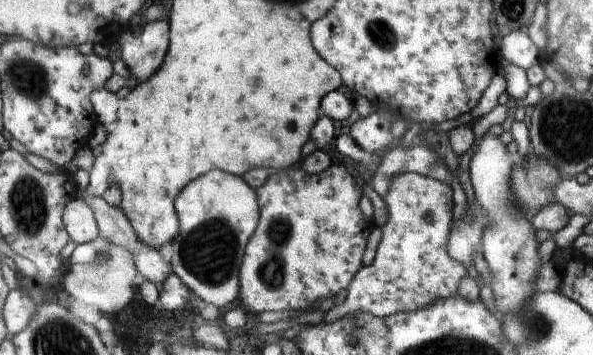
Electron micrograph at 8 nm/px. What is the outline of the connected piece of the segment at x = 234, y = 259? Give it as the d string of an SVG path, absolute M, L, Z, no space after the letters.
M209 171L182 189L174 199L174 206L179 218L179 231L171 241L173 255L170 268L190 289L193 296L215 307L229 305L239 295L240 265L247 242L260 218L256 190L251 189L241 177L223 171Z

